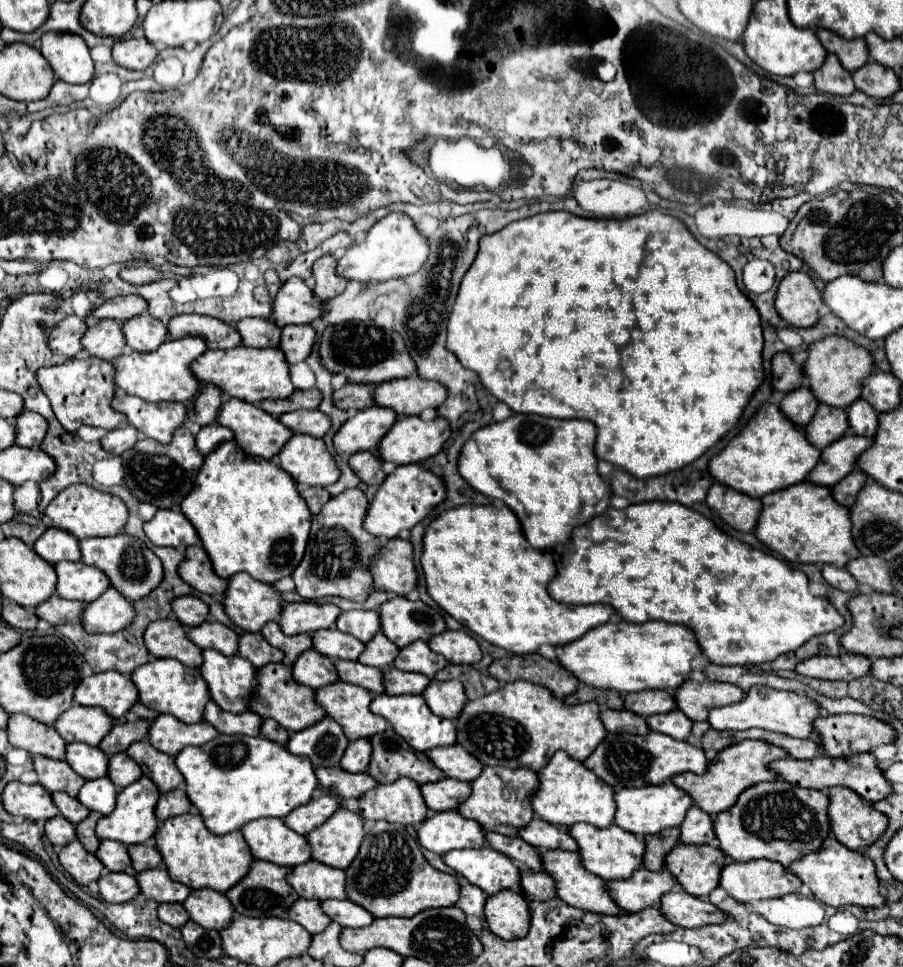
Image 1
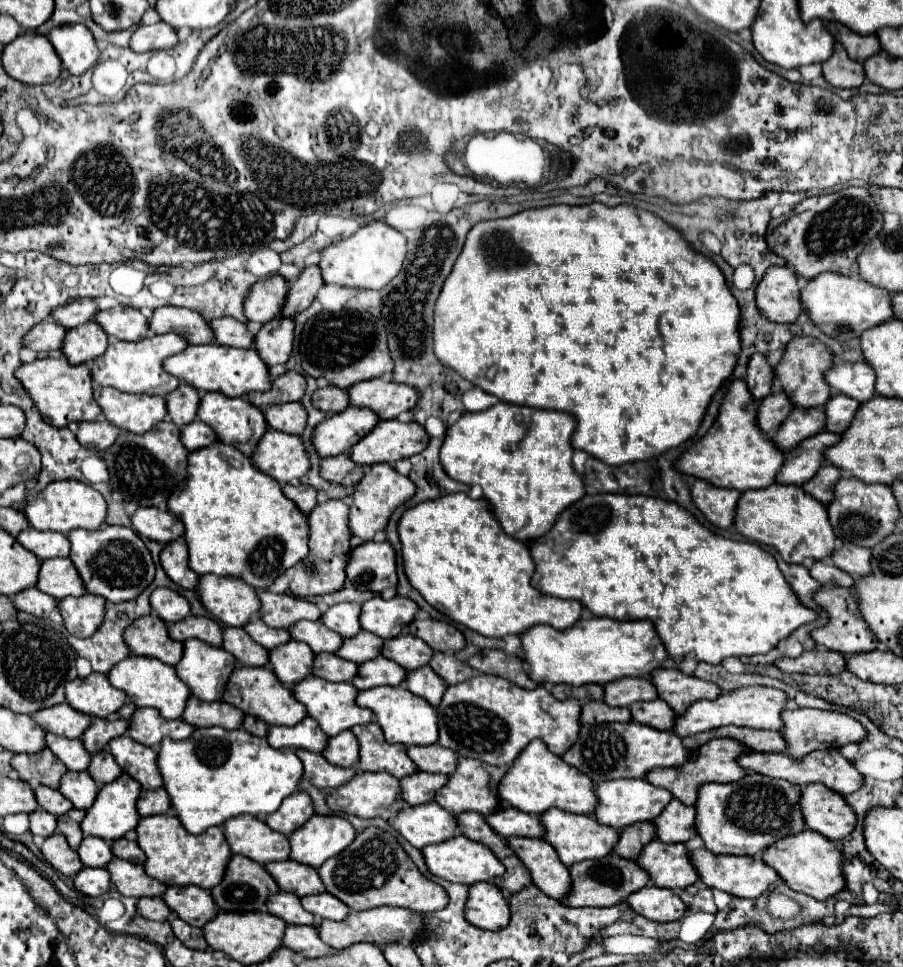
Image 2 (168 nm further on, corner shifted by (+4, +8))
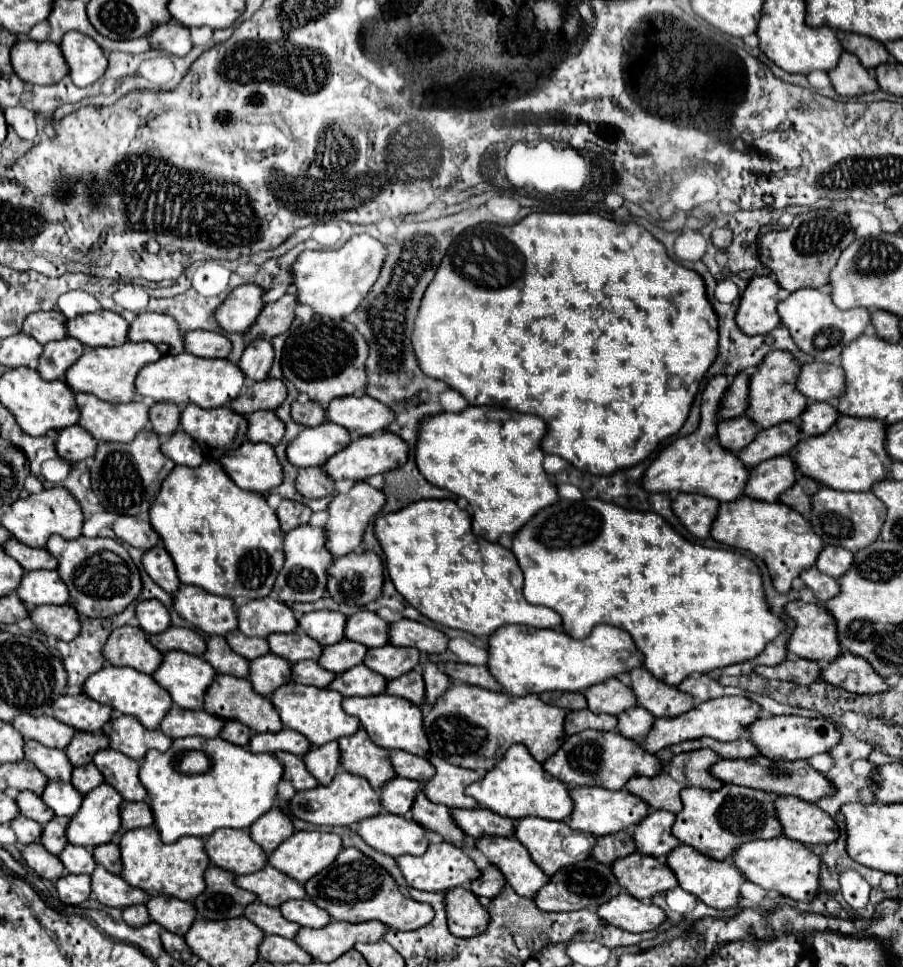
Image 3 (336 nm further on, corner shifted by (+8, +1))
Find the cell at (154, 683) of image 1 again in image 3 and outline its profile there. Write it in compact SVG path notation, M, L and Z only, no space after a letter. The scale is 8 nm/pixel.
M105 665L101 671L97 671L97 675L91 675L85 685L83 691L95 699L101 701L109 707L113 707L119 713L125 715L135 715L147 729L157 729L163 721L163 717L169 713L169 709L173 707L173 699L169 695L169 691L165 691L161 685L157 685L153 681L151 675L141 673L133 667L113 667L113 665Z

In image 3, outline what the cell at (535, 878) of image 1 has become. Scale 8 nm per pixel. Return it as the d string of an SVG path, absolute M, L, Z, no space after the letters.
M489 865L487 869L483 869L481 879L471 883L471 889L473 889L473 893L477 897L493 899L503 891L505 885L507 885L507 881L505 881L505 875L499 871L499 867L497 865Z

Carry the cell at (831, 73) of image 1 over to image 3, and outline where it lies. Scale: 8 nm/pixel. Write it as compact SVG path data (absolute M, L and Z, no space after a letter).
M849 53L841 55L837 67L829 71L829 79L831 79L833 89L841 97L863 95L863 93L871 93L877 89L877 81L871 75L871 71L861 67L859 59Z

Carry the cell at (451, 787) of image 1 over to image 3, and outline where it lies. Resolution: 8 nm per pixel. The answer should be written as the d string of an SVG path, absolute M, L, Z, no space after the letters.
M395 777L389 783L385 783L385 787L381 791L381 803L389 813L405 815L407 811L411 811L419 789L421 789L419 781Z

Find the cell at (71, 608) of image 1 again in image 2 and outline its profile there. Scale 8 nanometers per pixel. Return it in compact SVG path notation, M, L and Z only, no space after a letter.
M27 588L25 592L19 592L17 596L13 596L13 606L21 612L47 618L57 608L57 600L53 596L39 592L37 588Z

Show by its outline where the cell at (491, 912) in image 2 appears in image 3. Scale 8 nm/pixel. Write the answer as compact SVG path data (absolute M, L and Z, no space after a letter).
M453 887L453 891L447 891L445 897L447 925L455 937L475 937L485 933L491 917L471 889Z

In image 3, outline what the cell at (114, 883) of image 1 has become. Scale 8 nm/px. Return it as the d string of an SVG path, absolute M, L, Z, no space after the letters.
M65 875L57 881L59 899L67 905L79 905L91 895L91 875Z

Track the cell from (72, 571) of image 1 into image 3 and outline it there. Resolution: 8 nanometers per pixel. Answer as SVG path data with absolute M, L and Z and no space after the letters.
M29 571L23 575L21 585L17 589L19 599L27 607L37 605L65 605L69 601L69 591L59 577L59 571Z

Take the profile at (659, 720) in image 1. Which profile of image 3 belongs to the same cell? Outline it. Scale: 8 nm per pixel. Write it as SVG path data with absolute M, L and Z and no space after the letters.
M631 707L629 711L621 713L617 719L619 719L617 731L621 735L635 739L635 741L643 739L649 733L649 729L653 727L653 721L655 721L655 717L645 707Z

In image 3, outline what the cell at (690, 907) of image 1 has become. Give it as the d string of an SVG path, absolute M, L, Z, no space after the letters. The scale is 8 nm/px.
M625 891L617 897L613 897L609 903L601 905L597 909L603 921L621 927L631 933L643 933L657 929L661 923L665 923L667 915L661 907L653 903L643 903L635 899L633 895L627 895Z

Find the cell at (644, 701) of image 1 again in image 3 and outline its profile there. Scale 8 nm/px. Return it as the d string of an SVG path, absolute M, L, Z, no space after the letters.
M609 679L609 683L589 687L589 691L585 691L585 697L593 713L619 715L637 705L637 697L633 695L631 687L623 685L619 679Z

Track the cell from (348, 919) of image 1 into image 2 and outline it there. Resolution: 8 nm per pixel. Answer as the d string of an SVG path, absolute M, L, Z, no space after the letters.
M329 892L323 894L311 894L311 896L303 896L301 898L301 906L311 912L313 916L319 918L327 918L327 920L343 920L349 914L349 908L337 900L335 896L331 896Z

